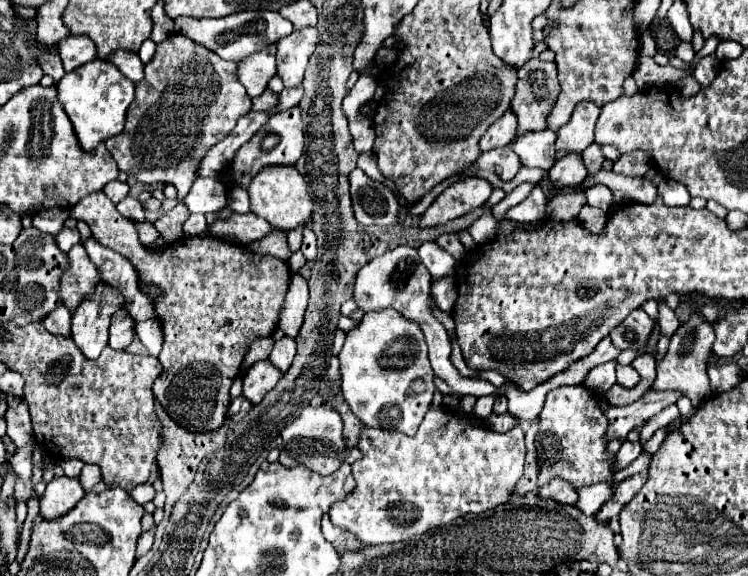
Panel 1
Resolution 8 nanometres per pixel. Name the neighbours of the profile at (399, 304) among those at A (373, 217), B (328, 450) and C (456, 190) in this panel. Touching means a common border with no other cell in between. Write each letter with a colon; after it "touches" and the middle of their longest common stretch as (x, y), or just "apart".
A: apart
B: apart
C: apart

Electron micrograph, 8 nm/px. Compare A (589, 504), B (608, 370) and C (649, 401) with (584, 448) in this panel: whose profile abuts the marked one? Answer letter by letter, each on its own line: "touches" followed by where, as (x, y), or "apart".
A: touches (596, 483)
B: touches (590, 390)
C: touches (606, 426)

